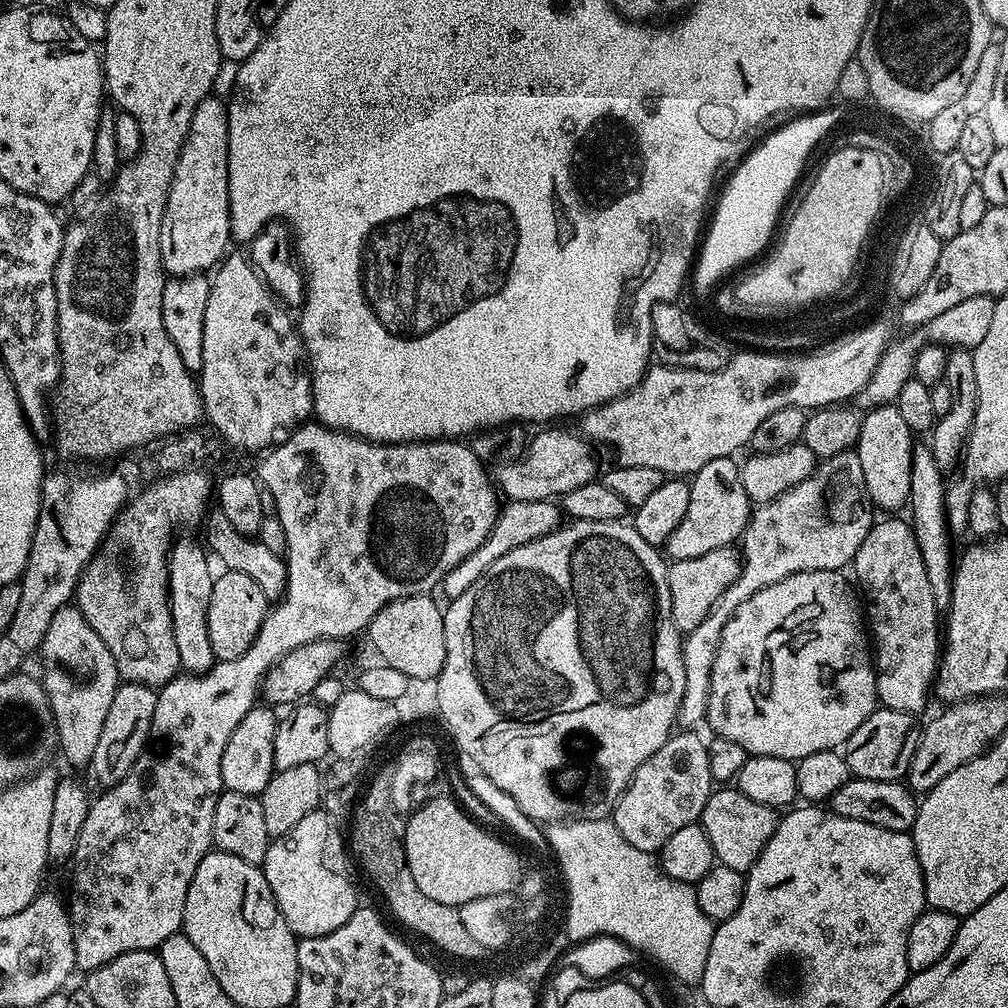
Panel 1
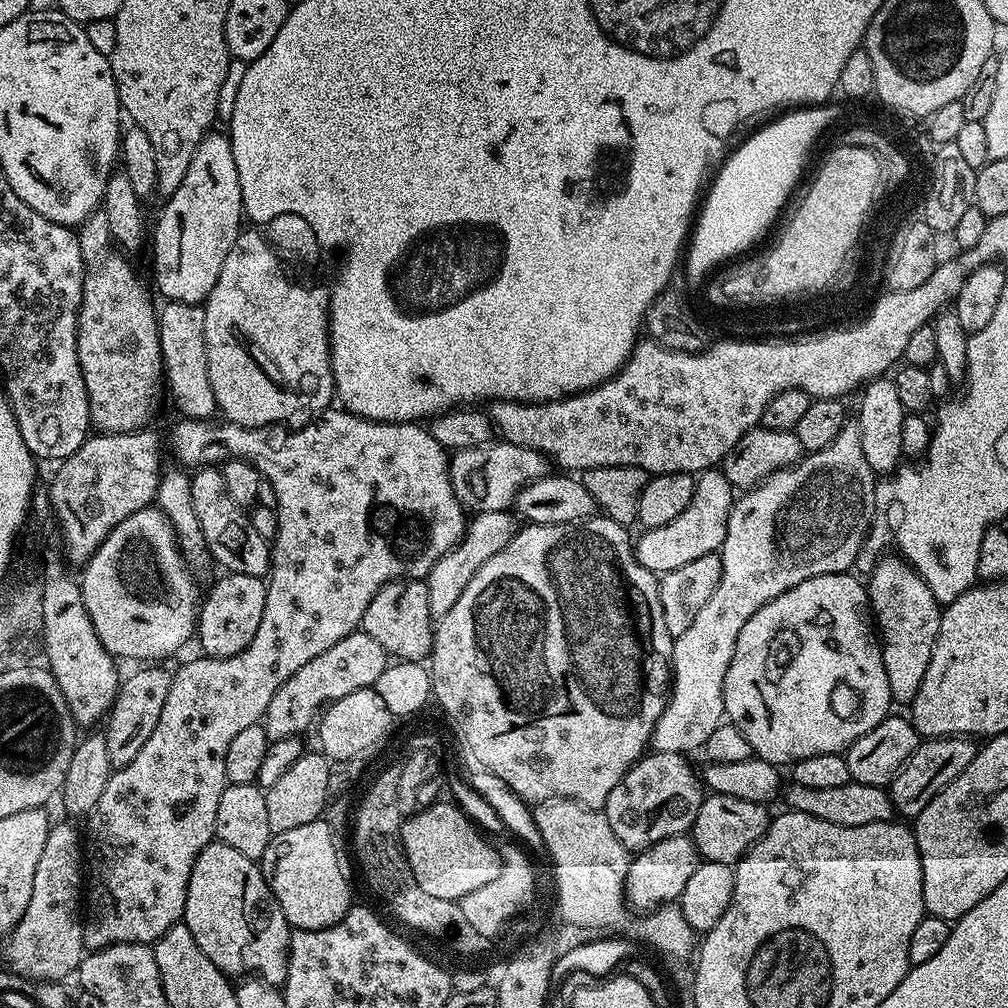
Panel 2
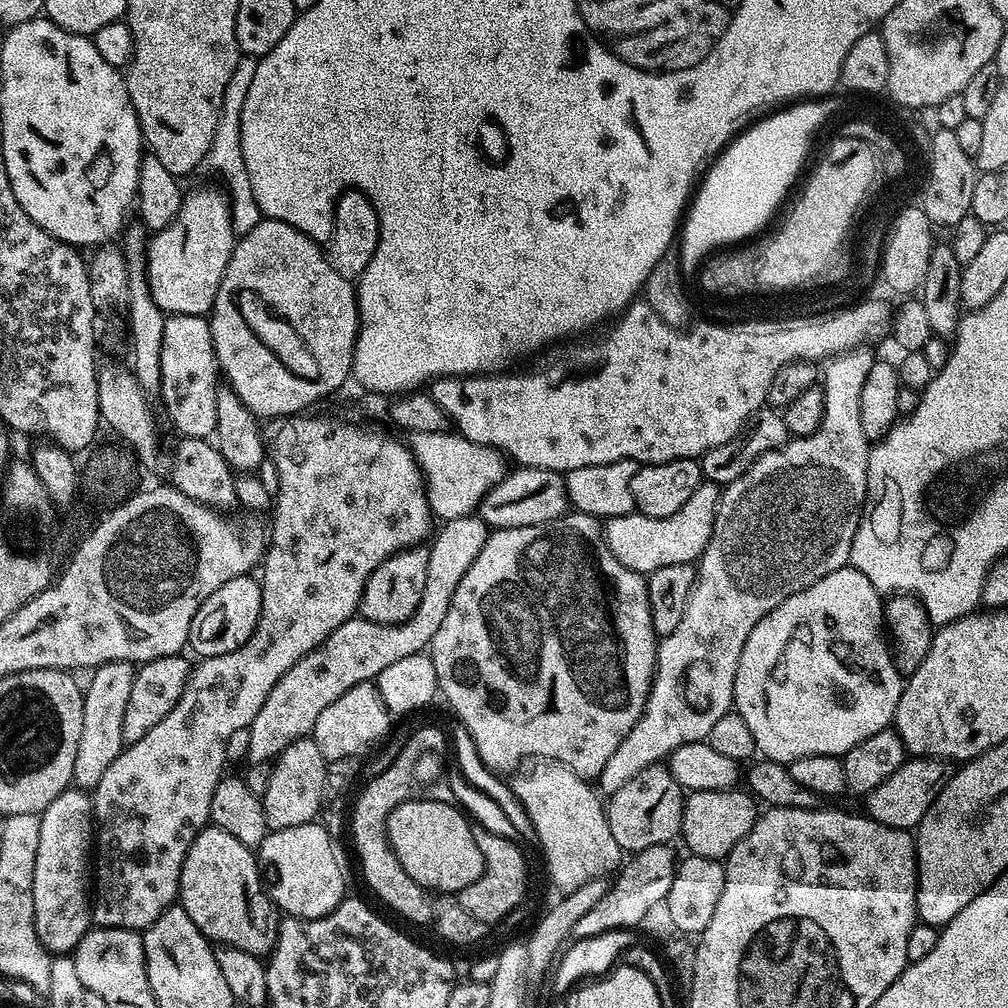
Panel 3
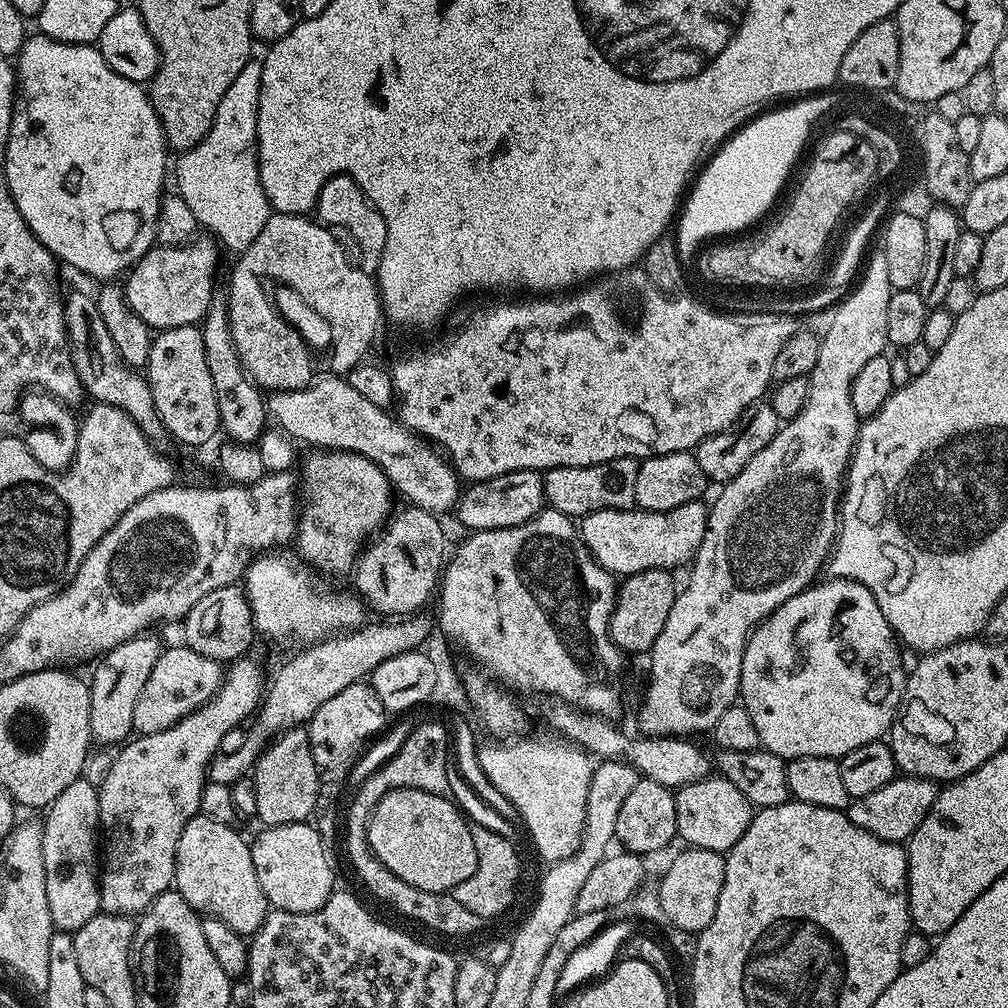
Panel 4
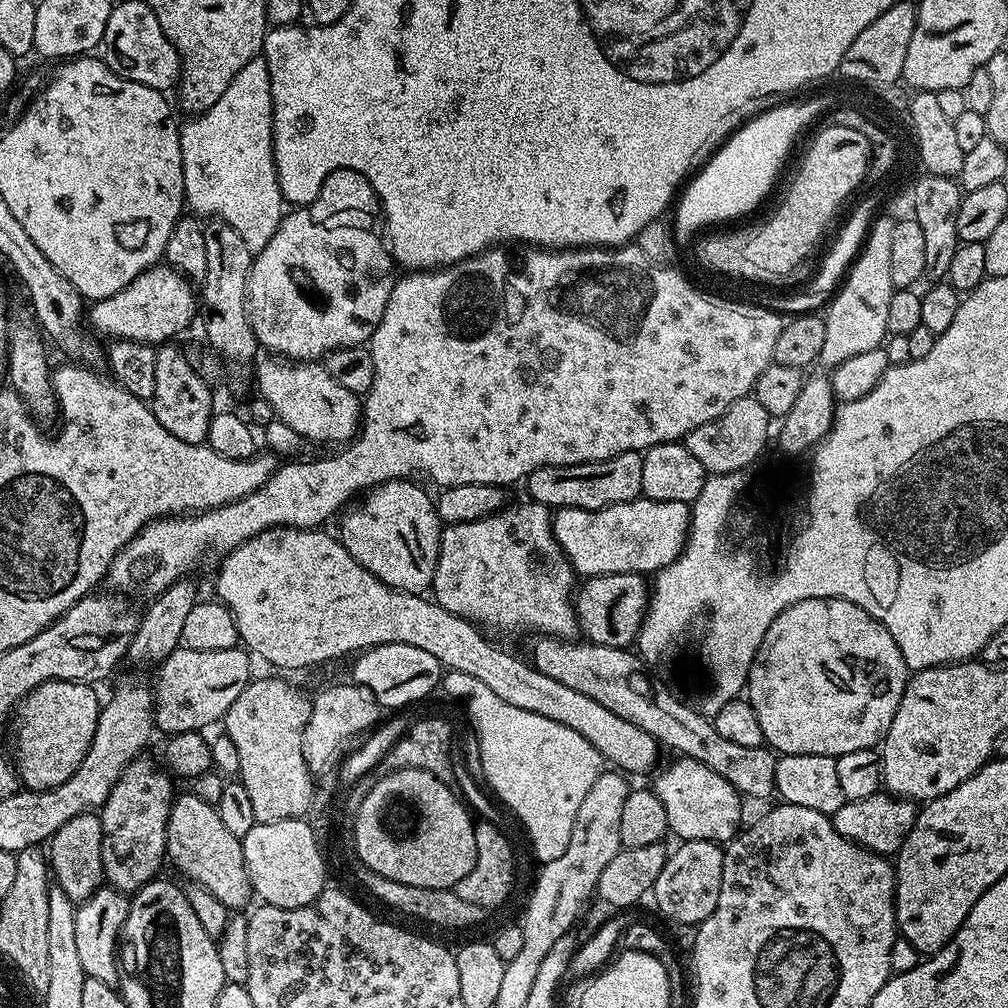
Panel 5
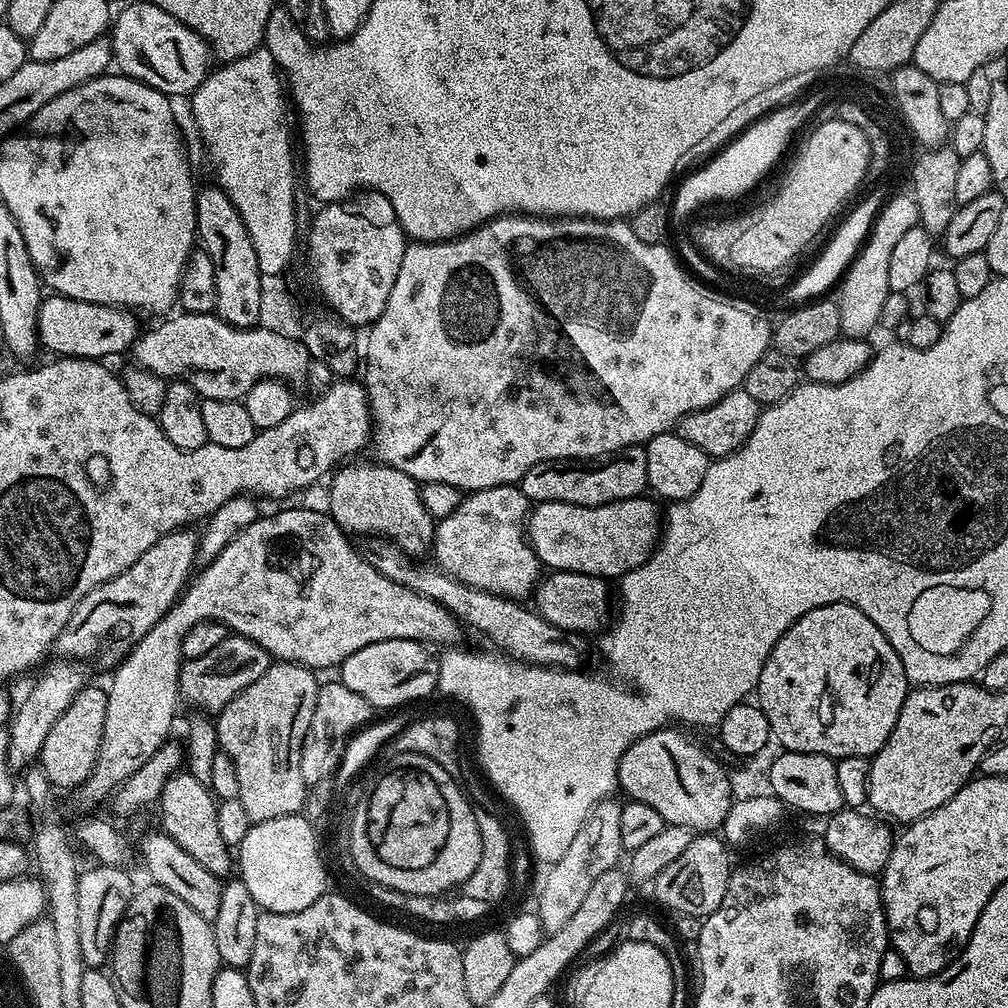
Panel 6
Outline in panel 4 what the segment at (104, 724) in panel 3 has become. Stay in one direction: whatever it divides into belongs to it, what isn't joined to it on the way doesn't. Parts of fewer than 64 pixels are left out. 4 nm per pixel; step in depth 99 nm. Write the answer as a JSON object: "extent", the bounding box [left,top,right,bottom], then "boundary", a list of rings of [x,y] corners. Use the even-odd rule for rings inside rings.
{"extent":[88,634,162,746],"boundary":[[[141,634],[130,638],[99,657],[97,664],[100,665],[93,670],[92,680],[88,684],[90,730],[97,745],[120,746],[133,735],[134,706],[138,702],[138,694],[142,686],[146,686],[146,678],[150,678],[150,670],[154,670],[154,662],[158,662],[162,651],[159,638],[152,635],[156,634]]]}

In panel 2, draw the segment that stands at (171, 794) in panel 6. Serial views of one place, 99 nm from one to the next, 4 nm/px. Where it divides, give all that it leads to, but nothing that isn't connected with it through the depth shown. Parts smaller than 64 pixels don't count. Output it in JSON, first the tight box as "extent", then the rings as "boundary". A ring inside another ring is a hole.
{"extent":[182,842,290,985],"boundary":[[[219,842],[206,845],[190,870],[182,923],[190,930],[190,934],[194,934],[194,942],[198,942],[202,954],[206,954],[206,958],[210,958],[210,962],[214,962],[214,966],[218,966],[218,970],[225,976],[244,978],[255,974],[266,983],[283,985],[288,973],[290,925],[272,896],[269,881],[265,880],[257,861],[246,858],[243,854],[238,854],[238,850]]]}

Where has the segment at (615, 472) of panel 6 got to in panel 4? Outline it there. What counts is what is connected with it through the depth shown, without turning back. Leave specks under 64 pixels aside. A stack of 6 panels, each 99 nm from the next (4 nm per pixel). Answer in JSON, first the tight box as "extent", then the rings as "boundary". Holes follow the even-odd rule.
{"extent":[543,456,640,518],"boundary":[[[635,456],[614,458],[594,466],[562,466],[543,473],[544,499],[547,507],[573,518],[583,518],[592,512],[613,508],[626,511],[636,508],[634,485],[638,479],[640,460]]]}

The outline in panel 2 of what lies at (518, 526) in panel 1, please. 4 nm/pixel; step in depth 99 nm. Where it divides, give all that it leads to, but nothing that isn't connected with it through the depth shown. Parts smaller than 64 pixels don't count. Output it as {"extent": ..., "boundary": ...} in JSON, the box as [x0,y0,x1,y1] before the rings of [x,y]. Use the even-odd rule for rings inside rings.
{"extent":[426,510,517,618],"boundary":[[[508,510],[477,512],[467,521],[464,536],[445,556],[438,558],[438,562],[434,562],[434,566],[426,577],[433,617],[439,618],[450,614],[454,602],[458,602],[458,598],[462,598],[462,590],[466,590],[466,586],[470,586],[470,578],[474,578],[474,574],[478,574],[480,567],[486,562],[490,562],[490,558],[494,558],[494,554],[498,554],[498,550],[504,549],[515,538],[517,531],[517,517]]]}

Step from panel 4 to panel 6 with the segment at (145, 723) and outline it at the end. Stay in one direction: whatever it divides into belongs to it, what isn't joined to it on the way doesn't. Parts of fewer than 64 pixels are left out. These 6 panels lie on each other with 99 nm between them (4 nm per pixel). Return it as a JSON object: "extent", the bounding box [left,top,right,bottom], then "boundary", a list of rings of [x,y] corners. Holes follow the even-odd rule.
{"extent":[180,634,270,714],"boundary":[[[229,634],[225,640],[218,642],[210,654],[202,654],[202,658],[184,660],[180,666],[180,700],[193,704],[196,710],[204,714],[218,714],[229,704],[250,682],[258,682],[262,674],[266,674],[270,657],[258,642],[245,636]]]}

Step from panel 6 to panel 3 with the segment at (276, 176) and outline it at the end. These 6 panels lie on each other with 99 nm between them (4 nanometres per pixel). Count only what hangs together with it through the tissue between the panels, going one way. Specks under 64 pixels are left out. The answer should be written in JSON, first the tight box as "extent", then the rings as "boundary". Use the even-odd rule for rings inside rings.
{"extent":[203,55,262,234],"boundary":[[[241,55],[238,66],[234,66],[234,74],[230,77],[230,82],[226,85],[226,94],[222,98],[218,130],[214,134],[214,142],[210,150],[204,156],[203,163],[203,167],[209,168],[226,189],[226,195],[232,205],[232,226],[240,234],[254,230],[254,226],[258,226],[262,218],[258,202],[254,202],[254,190],[250,190],[250,178],[246,174],[246,162],[242,158],[242,138],[240,137],[240,111],[242,102],[246,102],[246,93],[250,91],[256,61],[257,57]]]}

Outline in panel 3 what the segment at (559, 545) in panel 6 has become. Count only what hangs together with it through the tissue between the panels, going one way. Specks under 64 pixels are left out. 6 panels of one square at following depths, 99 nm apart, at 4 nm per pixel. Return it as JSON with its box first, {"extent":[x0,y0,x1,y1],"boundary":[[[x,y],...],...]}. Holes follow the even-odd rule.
{"extent":[602,482,721,574],"boundary":[[[702,482],[698,490],[686,498],[686,506],[666,518],[641,516],[635,510],[629,516],[609,516],[602,524],[604,540],[622,566],[641,574],[653,572],[662,566],[692,564],[699,561],[712,537],[721,491],[721,485]]]}

